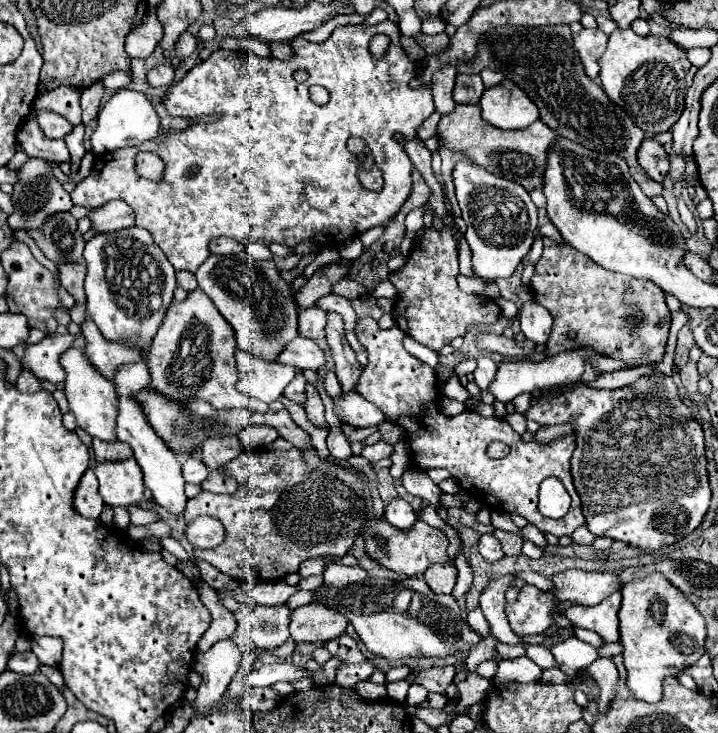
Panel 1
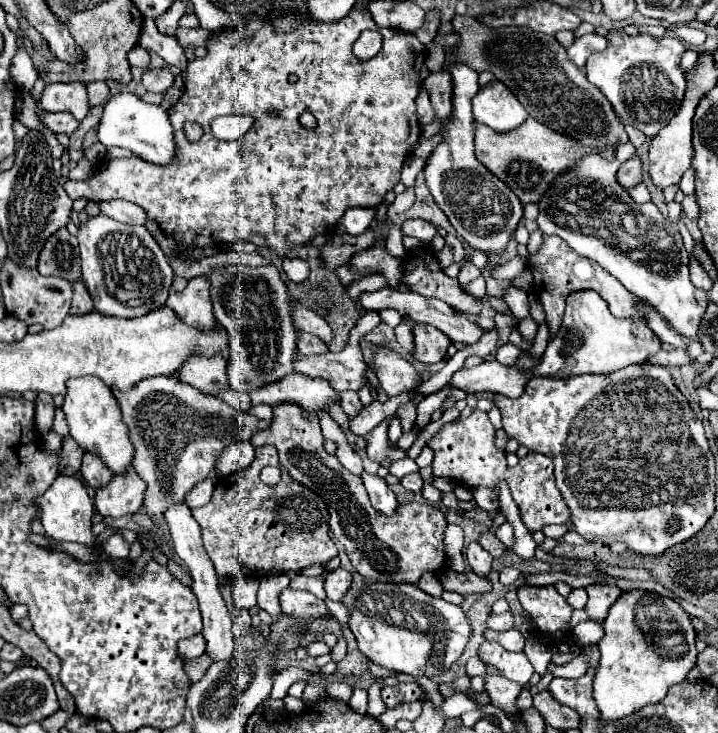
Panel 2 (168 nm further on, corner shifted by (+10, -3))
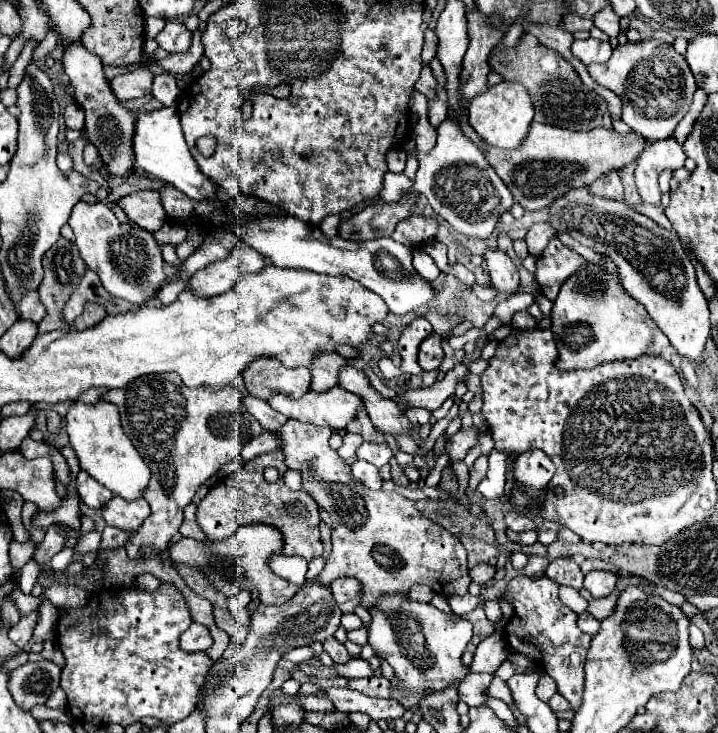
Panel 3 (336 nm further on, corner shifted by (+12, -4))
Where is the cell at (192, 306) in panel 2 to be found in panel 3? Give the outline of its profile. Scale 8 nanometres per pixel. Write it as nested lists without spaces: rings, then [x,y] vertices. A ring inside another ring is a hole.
[[[238,241],[226,259],[214,261],[196,271],[196,279],[192,279],[188,287],[198,291],[198,295],[220,295],[224,291],[230,291],[240,275],[260,271],[264,265],[266,259],[256,249],[248,247],[244,241]]]

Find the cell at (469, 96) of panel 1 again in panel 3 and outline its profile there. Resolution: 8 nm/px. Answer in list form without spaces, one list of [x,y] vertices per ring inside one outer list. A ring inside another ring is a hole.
[[[428,63],[422,65],[420,79],[416,81],[416,91],[424,93],[428,99],[434,99],[434,95],[436,95],[436,78],[432,71],[430,71],[430,65]]]

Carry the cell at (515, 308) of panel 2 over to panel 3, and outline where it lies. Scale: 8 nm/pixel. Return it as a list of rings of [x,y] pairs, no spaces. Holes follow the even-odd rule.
[[[486,249],[484,261],[490,271],[492,287],[496,287],[500,293],[512,293],[518,291],[518,269],[512,263],[512,259],[500,251],[500,249]]]

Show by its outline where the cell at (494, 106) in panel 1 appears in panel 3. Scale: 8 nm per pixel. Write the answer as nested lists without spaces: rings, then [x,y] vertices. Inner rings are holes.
[[[502,81],[490,87],[484,95],[478,95],[476,99],[472,99],[468,107],[468,123],[474,127],[474,131],[488,145],[500,147],[500,149],[518,149],[530,131],[532,117],[534,117],[534,105],[526,87],[510,81]]]

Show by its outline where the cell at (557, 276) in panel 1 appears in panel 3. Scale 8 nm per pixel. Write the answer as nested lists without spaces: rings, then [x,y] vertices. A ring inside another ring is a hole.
[[[554,237],[538,257],[536,265],[536,279],[540,283],[540,289],[550,301],[554,301],[564,279],[568,279],[568,275],[582,267],[584,259],[576,251],[562,245],[558,237]]]

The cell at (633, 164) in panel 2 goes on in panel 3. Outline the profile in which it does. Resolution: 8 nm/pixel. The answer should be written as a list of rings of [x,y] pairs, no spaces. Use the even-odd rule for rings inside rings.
[[[612,171],[612,175],[608,175],[608,179],[598,179],[596,183],[592,183],[592,187],[588,191],[592,195],[604,197],[604,199],[614,199],[614,201],[624,199],[624,187],[622,187],[622,181],[616,171]]]

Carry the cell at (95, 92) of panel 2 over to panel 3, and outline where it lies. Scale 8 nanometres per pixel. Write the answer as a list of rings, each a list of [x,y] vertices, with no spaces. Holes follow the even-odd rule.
[[[140,67],[132,73],[124,73],[110,80],[110,87],[120,101],[128,101],[128,99],[138,99],[150,93],[152,79],[154,79],[152,71],[146,67]]]

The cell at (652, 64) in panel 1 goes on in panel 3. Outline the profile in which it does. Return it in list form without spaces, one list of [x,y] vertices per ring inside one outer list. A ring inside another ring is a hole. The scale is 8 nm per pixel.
[[[652,39],[618,45],[606,63],[590,63],[588,73],[622,101],[622,121],[648,141],[668,139],[678,121],[688,113],[696,91],[694,75],[670,43]]]

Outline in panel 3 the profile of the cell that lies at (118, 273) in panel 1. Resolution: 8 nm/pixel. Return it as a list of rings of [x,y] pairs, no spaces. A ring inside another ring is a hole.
[[[76,203],[74,211],[68,219],[76,235],[76,245],[84,263],[100,275],[100,281],[106,291],[112,295],[120,295],[122,299],[130,299],[132,303],[146,303],[156,297],[156,289],[164,283],[164,259],[148,231],[128,231],[124,235],[120,231],[120,221],[104,203]]]

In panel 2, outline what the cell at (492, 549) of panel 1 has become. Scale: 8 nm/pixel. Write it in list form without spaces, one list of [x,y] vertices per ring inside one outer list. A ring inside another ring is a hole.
[[[472,542],[472,544],[466,548],[466,560],[468,560],[468,564],[472,566],[472,570],[474,570],[478,576],[486,576],[486,574],[490,572],[492,556],[490,556],[490,552],[486,552],[478,542]]]

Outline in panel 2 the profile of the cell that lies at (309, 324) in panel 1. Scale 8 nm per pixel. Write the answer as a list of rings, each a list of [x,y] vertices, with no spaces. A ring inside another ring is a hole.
[[[300,332],[296,344],[298,344],[298,352],[302,352],[302,354],[324,354],[324,352],[328,352],[326,344],[318,336],[308,334],[308,332]]]

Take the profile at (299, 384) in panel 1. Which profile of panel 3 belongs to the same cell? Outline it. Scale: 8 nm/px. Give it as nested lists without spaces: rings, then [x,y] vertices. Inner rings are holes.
[[[288,419],[278,435],[284,443],[282,451],[286,455],[286,465],[302,473],[304,491],[312,495],[334,521],[332,551],[326,567],[318,575],[324,585],[346,575],[360,579],[364,587],[360,605],[364,609],[370,609],[380,595],[406,595],[412,585],[428,585],[442,597],[468,593],[472,579],[466,567],[466,549],[460,539],[426,519],[416,509],[414,501],[394,491],[372,491],[354,479],[350,465],[328,445],[332,435],[330,427]]]

